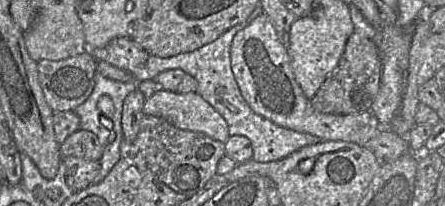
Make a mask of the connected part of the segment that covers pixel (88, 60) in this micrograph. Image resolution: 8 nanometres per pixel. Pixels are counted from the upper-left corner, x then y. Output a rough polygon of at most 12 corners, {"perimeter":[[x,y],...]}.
{"perimeter":[[88,52],[37,62],[54,112],[91,95],[97,60]]}

